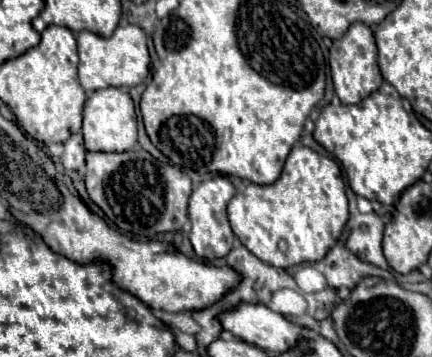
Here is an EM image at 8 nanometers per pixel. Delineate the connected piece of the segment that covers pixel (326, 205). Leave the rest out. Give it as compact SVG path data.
M296 144L288 154L284 170L274 184L260 186L260 184L244 182L242 190L238 190L228 204L228 220L232 232L256 258L260 258L262 262L274 268L288 268L300 262L318 262L320 258L324 258L328 248L342 234L348 216L350 216L348 200L346 200L340 166L332 158L322 156L310 150L308 146L300 146L300 144Z

